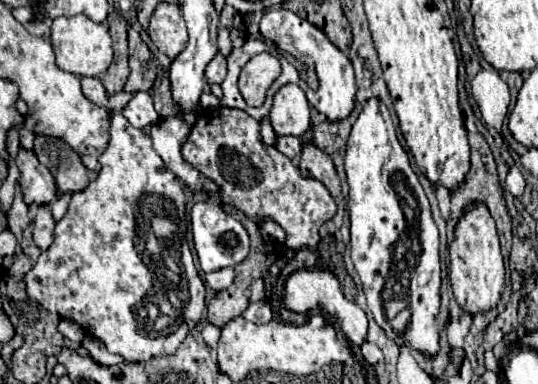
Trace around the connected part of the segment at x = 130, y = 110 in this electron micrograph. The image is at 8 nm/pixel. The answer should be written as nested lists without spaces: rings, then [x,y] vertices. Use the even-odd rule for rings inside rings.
[[[145,91],[135,93],[133,99],[125,105],[125,109],[121,113],[137,129],[143,129],[143,127],[153,125],[153,123],[159,121],[157,111],[153,109],[153,97],[151,97],[151,93],[145,93]]]

